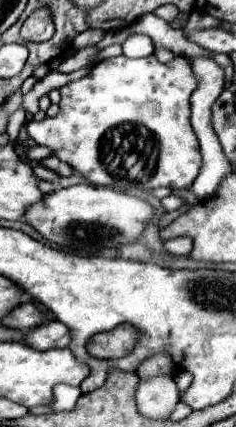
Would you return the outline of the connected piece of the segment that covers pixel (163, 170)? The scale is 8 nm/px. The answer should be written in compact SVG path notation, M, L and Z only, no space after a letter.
M125 55L111 57L97 63L83 79L61 87L59 113L43 121L31 121L27 131L37 145L49 147L55 157L71 165L91 185L105 185L121 191L131 187L187 189L193 185L201 167L199 141L189 121L189 97L195 87L197 79L187 57L173 57L169 63L159 63L155 55L141 59L129 59Z

